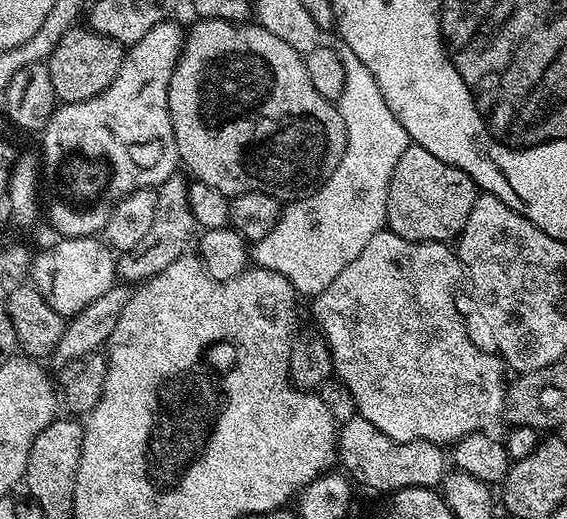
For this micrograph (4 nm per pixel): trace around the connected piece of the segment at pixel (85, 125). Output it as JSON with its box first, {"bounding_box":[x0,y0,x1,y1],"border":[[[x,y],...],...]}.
{"bounding_box":[38,18,185,237],"border":[[[167,18],[158,22],[144,38],[131,45],[125,51],[124,61],[118,70],[118,78],[114,78],[112,85],[106,90],[102,90],[102,94],[98,94],[89,100],[74,102],[73,104],[61,103],[54,109],[50,119],[44,123],[42,135],[39,137],[39,139],[41,138],[40,144],[38,144],[38,151],[42,157],[42,200],[46,205],[46,218],[48,214],[49,222],[60,231],[59,235],[61,237],[95,237],[97,234],[103,233],[107,226],[109,215],[107,207],[100,208],[103,204],[112,206],[116,201],[126,198],[132,191],[138,191],[140,188],[155,189],[162,182],[166,182],[166,178],[170,178],[177,171],[176,139],[174,138],[174,130],[170,122],[170,114],[168,113],[168,87],[170,86],[170,78],[176,69],[180,51],[184,45],[185,33],[182,31],[182,28],[180,32],[179,26],[173,20],[172,18]]]}

